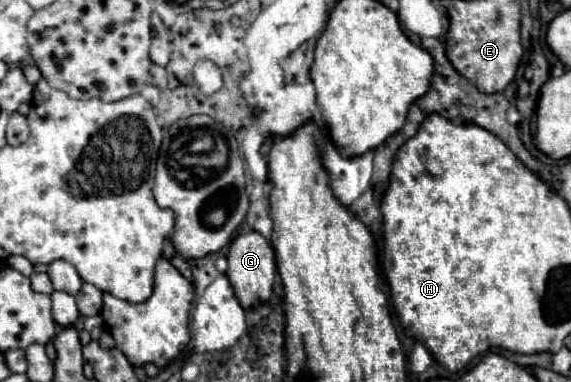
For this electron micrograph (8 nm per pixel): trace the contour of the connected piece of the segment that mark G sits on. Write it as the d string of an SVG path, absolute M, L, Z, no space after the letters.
M248 232L240 234L229 244L228 250L228 270L226 276L242 304L242 308L250 310L256 308L272 296L272 286L274 286L274 276L276 276L276 256L270 246L270 242L258 234L258 232Z

